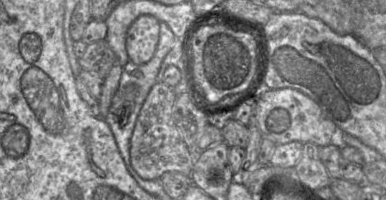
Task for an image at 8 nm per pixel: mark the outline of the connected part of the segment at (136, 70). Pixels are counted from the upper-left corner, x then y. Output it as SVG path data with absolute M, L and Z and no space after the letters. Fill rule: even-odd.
M160 23L160 37L156 52L152 59L147 63L141 65L134 65L129 63L128 65L121 66L118 63L112 68L110 74L107 76L106 82L103 84L102 93L99 99L100 116L108 123L111 131L115 137L118 148L129 168L129 148L131 136L139 115L139 112L143 106L145 99L147 98L151 88L158 82L158 74L163 63L165 56L172 49L175 42L175 35L171 29L165 24ZM119 84L124 85L124 94L120 95L117 99L116 112L109 116L109 109L113 96L120 88Z

